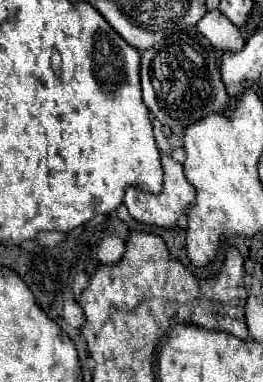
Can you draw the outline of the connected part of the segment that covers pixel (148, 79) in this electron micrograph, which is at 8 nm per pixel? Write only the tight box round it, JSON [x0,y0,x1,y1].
[140,27,228,131]

